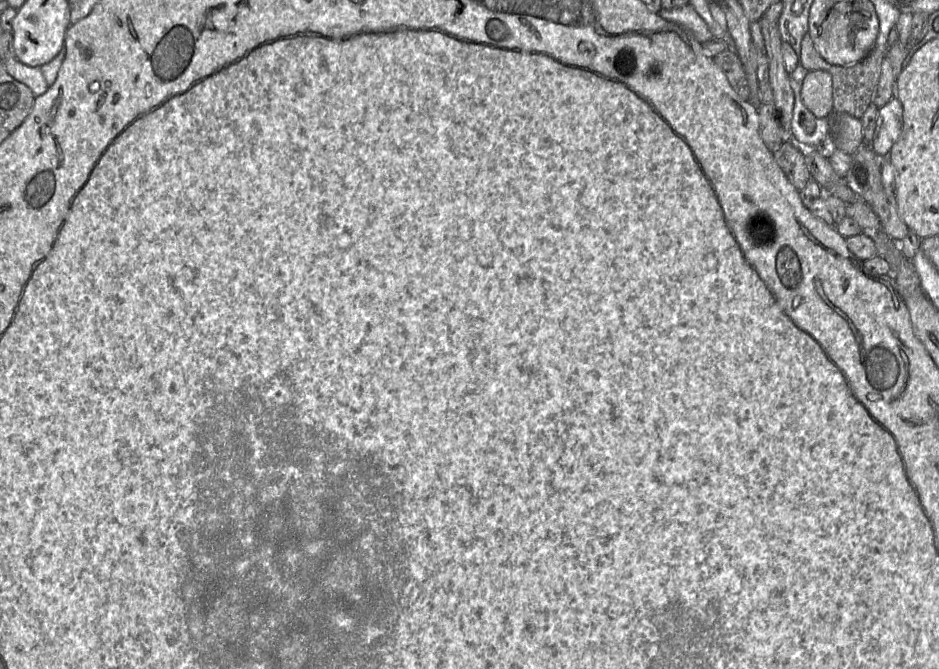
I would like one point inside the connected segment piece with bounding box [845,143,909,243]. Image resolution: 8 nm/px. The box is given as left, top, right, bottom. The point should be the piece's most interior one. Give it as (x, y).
(864, 175)

